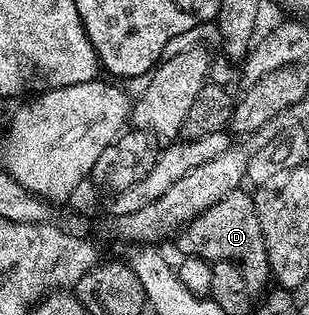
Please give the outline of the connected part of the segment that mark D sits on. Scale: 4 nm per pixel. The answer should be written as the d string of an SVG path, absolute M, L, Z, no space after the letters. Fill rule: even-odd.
M239 188L228 192L228 196L224 196L220 200L216 200L214 204L204 208L199 215L186 223L181 231L182 246L186 250L191 250L194 254L199 254L202 258L207 258L207 263L218 261L228 261L240 270L241 276L244 278L244 284L251 296L258 296L263 293L271 285L272 275L270 273L270 265L268 264L268 252L264 244L262 229L260 228L260 216L254 207L254 199L249 193L245 194L245 189Z

